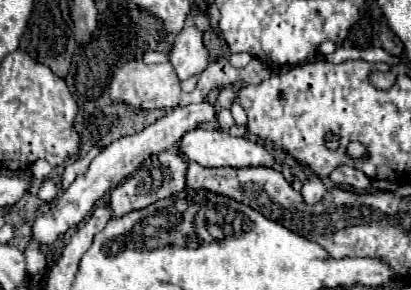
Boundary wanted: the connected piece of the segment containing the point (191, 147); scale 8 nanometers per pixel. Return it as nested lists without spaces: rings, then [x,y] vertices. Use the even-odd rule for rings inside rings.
[[[194,129],[194,131],[188,131],[184,137],[182,137],[182,151],[184,155],[190,159],[190,161],[196,161],[200,163],[202,167],[236,167],[236,169],[242,169],[242,167],[270,167],[270,169],[276,169],[280,171],[288,182],[292,184],[292,173],[290,169],[276,161],[274,155],[260,143],[248,139],[248,137],[234,137],[226,131],[220,131],[220,129]]]

